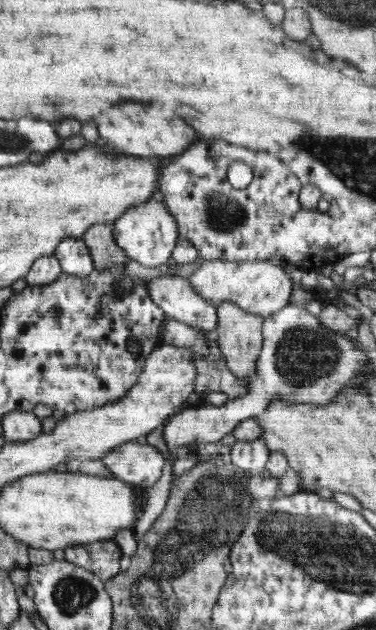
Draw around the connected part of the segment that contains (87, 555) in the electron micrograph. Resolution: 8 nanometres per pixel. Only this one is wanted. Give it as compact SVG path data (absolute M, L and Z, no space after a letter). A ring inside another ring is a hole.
M114 539L67 547L64 552L65 560L85 568L102 582L110 580L120 572L119 560L122 551Z

